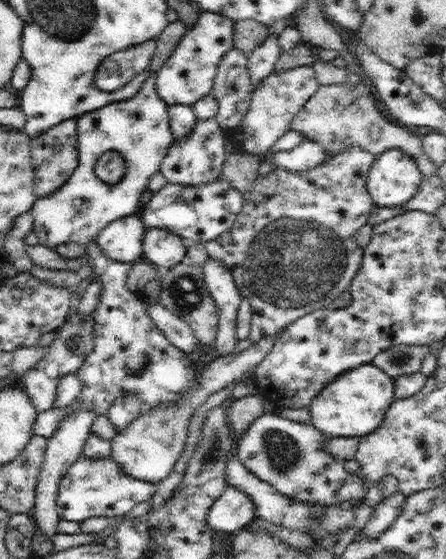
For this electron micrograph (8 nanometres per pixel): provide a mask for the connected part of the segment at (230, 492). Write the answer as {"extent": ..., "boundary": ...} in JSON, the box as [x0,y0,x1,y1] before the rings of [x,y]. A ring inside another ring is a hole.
{"extent":[207,484,256,533],"boundary":[[[228,484],[211,505],[207,521],[215,531],[236,533],[255,518],[256,512],[251,497]]]}

